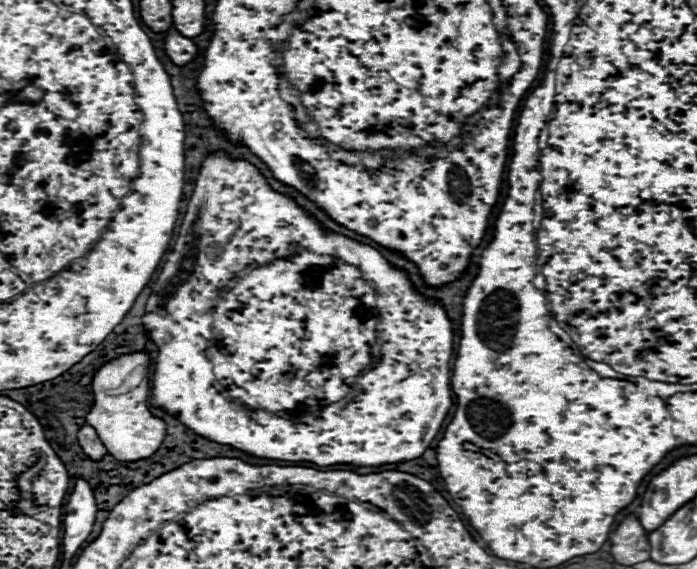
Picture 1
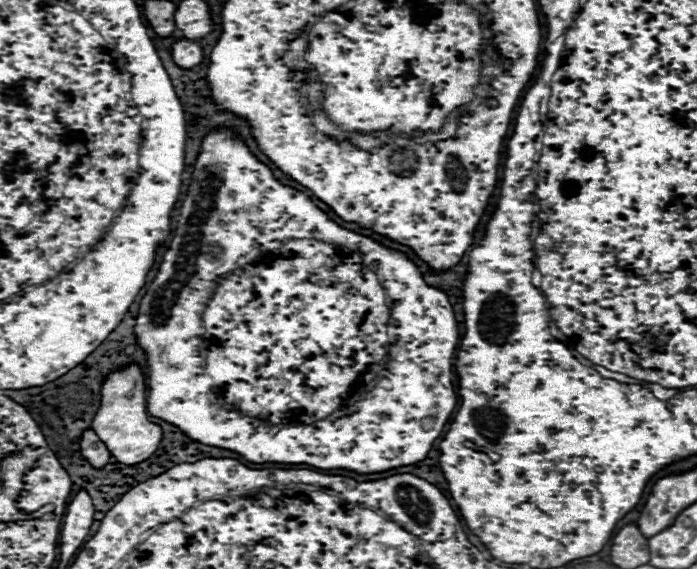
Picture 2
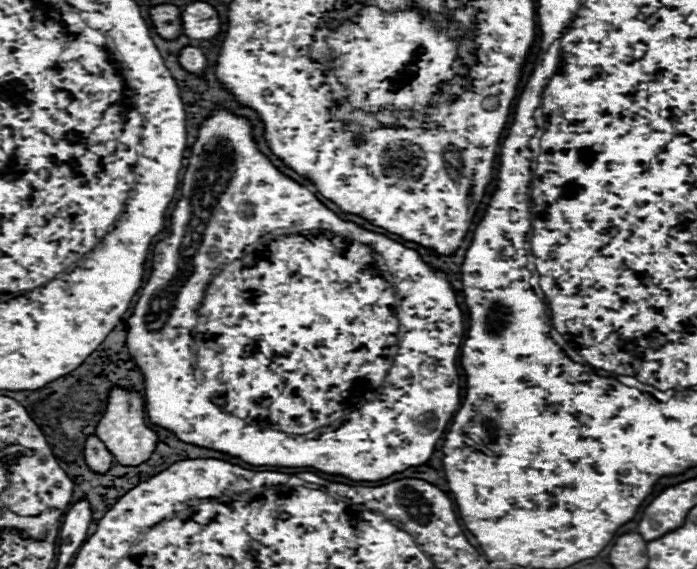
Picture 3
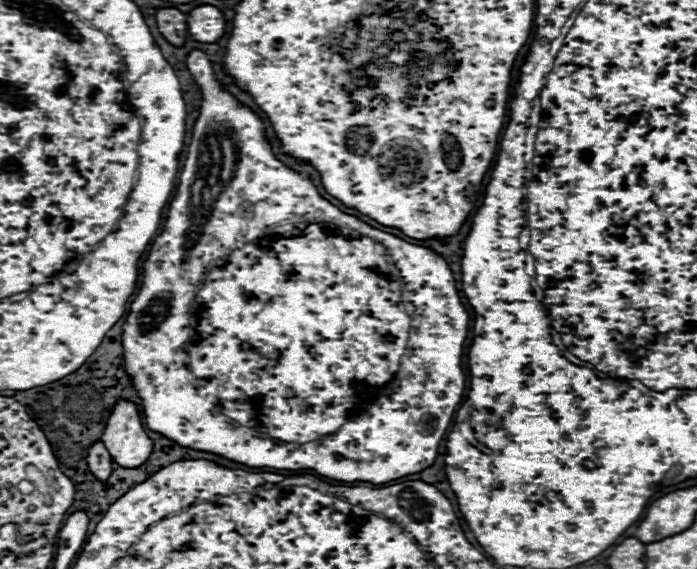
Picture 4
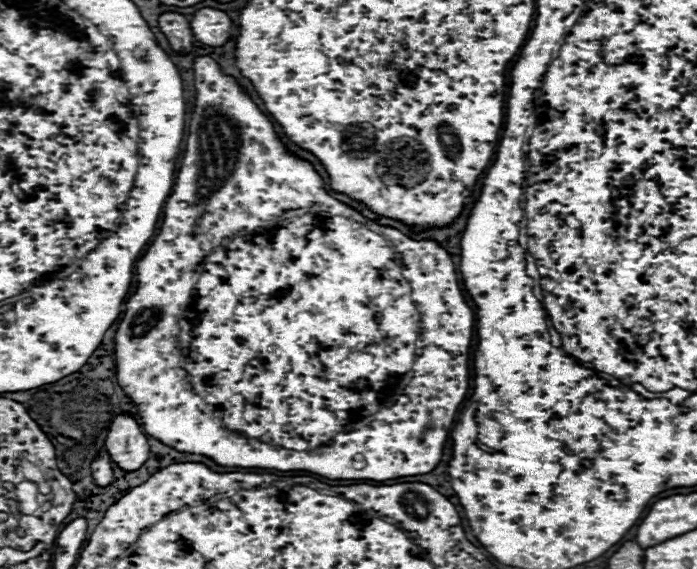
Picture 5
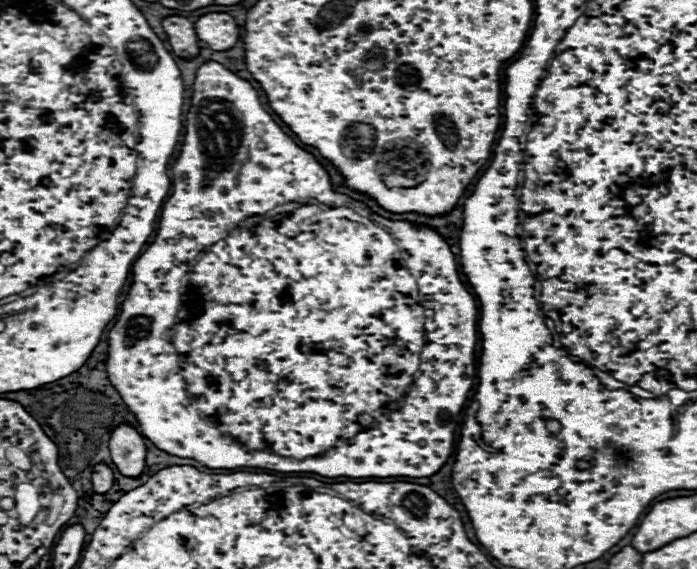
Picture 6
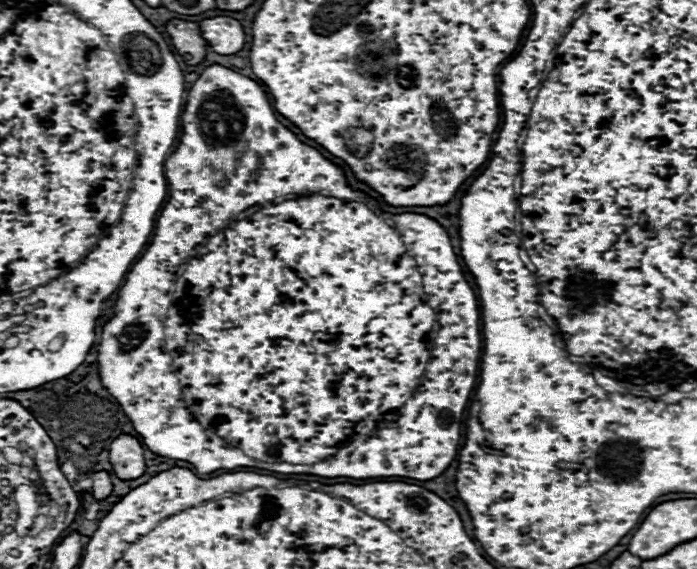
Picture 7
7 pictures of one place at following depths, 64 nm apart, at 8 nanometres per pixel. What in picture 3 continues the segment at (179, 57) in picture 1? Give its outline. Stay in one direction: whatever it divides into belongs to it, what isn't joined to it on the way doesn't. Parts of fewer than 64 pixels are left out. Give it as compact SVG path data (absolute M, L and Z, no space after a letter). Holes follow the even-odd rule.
M186 46L182 52L180 52L180 64L184 70L196 74L196 76L204 76L206 72L206 66L208 66L208 60L204 56L204 52L200 48L194 48L194 46Z

